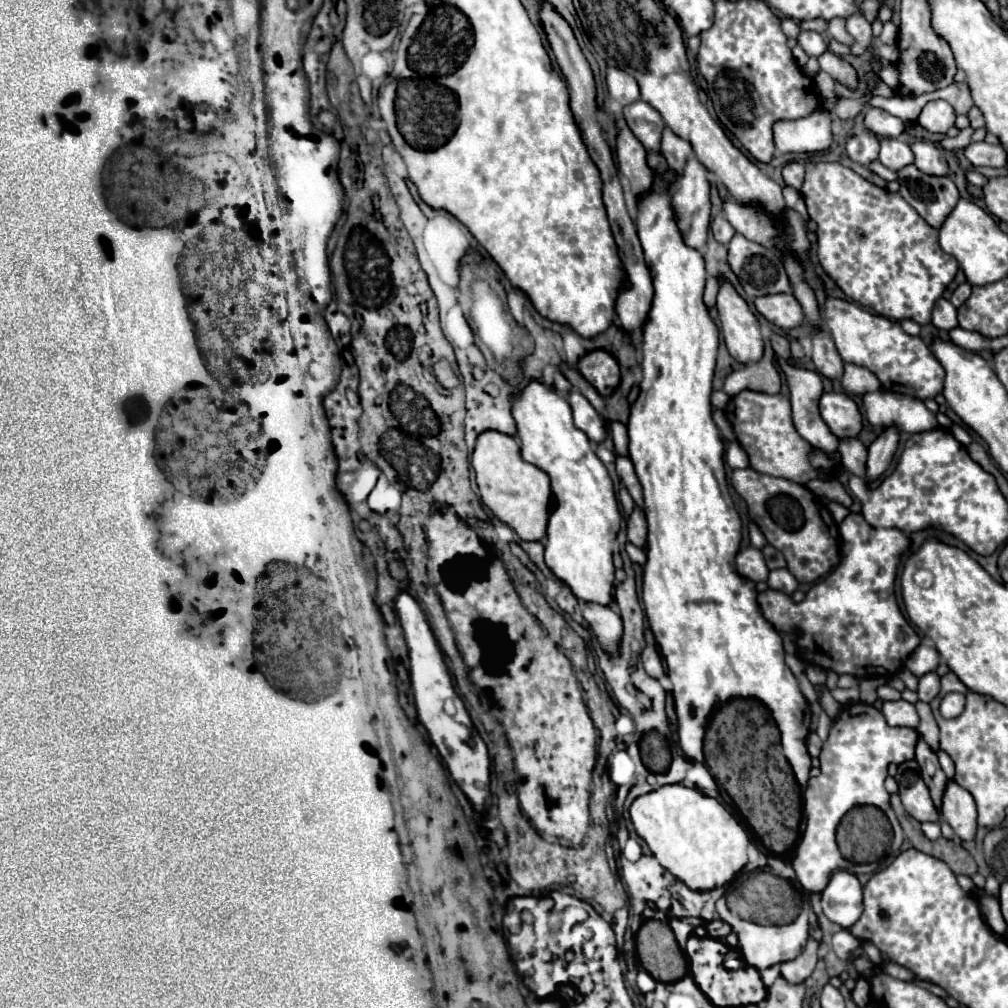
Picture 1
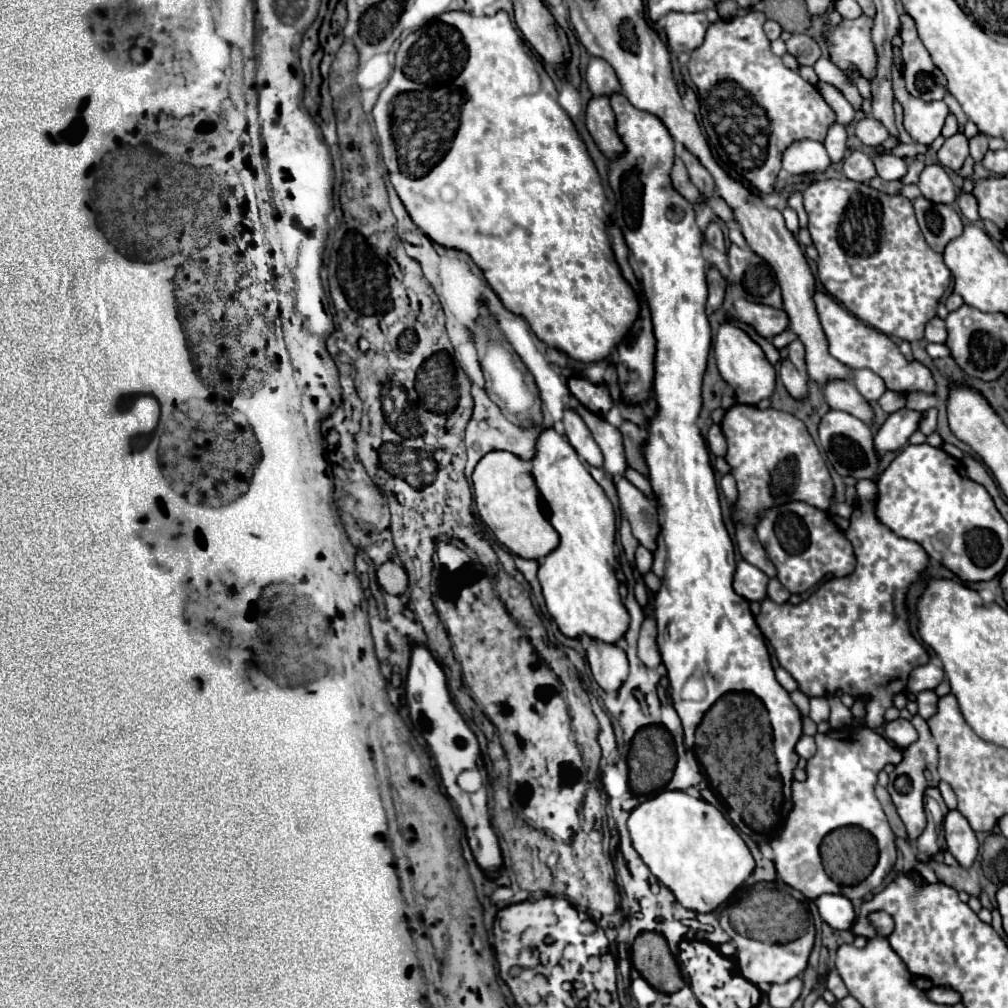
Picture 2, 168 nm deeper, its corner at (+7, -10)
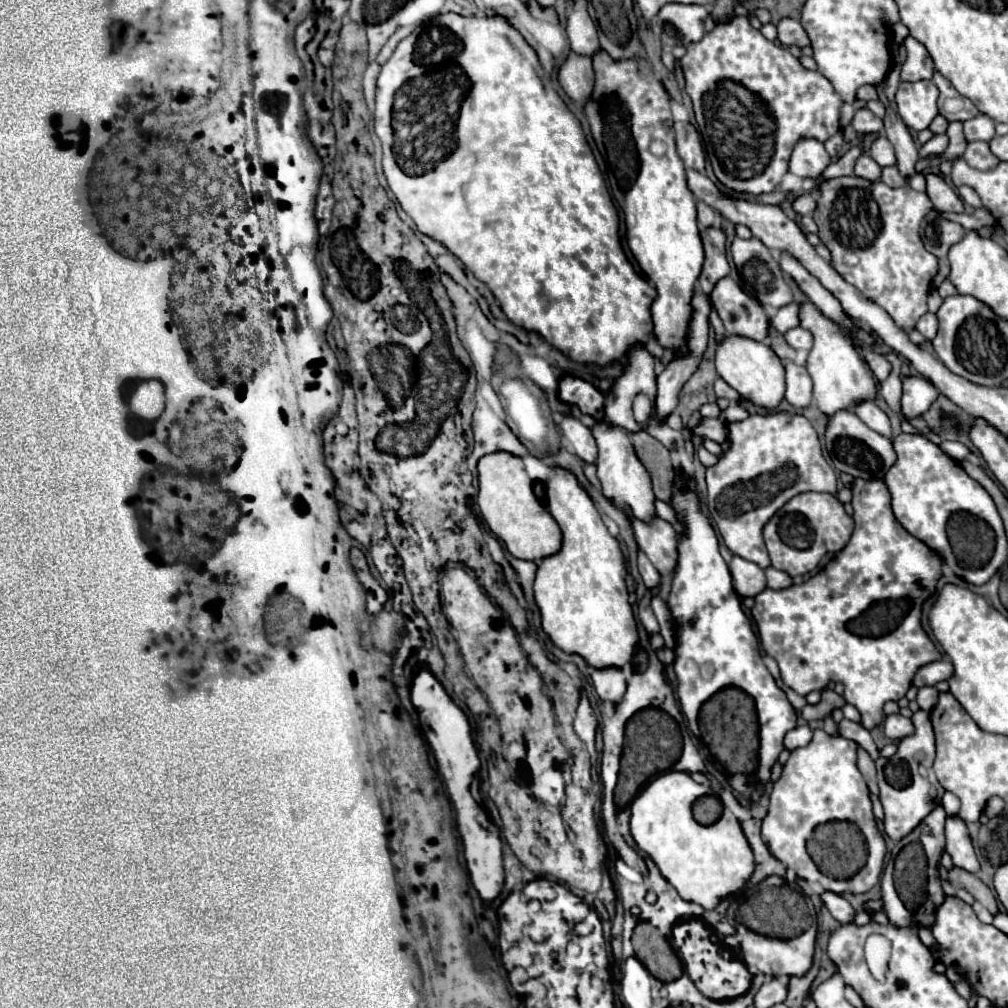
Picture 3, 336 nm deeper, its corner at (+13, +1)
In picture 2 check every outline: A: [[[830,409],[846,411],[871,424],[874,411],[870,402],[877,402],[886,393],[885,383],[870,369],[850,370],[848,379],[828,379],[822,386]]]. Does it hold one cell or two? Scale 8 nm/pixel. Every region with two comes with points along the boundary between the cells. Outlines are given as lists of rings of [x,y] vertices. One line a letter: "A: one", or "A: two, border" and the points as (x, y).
A: two, border (850, 378), (852, 384), (869, 402)

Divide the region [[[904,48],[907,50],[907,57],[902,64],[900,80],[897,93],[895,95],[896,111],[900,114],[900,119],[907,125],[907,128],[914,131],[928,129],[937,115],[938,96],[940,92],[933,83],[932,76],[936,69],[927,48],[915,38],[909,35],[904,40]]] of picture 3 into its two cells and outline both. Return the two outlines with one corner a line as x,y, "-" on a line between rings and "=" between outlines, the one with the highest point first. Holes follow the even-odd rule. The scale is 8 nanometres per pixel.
911,35
904,40
904,48
907,50
907,57
902,64
900,80
906,82
932,80
936,69
927,48
=
933,80
901,81
895,95
896,111
907,128
928,129
937,115
940,92

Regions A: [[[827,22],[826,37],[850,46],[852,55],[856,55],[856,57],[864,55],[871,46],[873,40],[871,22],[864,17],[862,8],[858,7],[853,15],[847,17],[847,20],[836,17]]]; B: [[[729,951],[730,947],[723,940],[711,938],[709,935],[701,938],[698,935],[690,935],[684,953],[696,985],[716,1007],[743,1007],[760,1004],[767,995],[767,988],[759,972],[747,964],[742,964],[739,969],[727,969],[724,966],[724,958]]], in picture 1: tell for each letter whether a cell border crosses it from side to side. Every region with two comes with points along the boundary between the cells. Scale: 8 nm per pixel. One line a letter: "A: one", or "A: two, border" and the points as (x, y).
A: two, border (847, 20), (845, 28), (854, 40), (854, 43), (850, 46)
B: one

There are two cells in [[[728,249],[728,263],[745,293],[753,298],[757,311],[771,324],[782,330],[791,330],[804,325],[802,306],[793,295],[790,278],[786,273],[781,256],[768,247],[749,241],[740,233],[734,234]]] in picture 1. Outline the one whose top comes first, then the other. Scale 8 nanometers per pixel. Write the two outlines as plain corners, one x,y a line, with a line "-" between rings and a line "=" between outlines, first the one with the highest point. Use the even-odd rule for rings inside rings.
740,233
734,234
728,249
728,263
740,285
744,288
745,293
751,298
761,297
763,295
771,295
777,293
793,294
790,278
786,273
781,256
775,251
771,251
768,247
759,245
756,242
749,241
=
777,293
753,298
757,311
771,324
782,330
804,325
802,306
789,293

